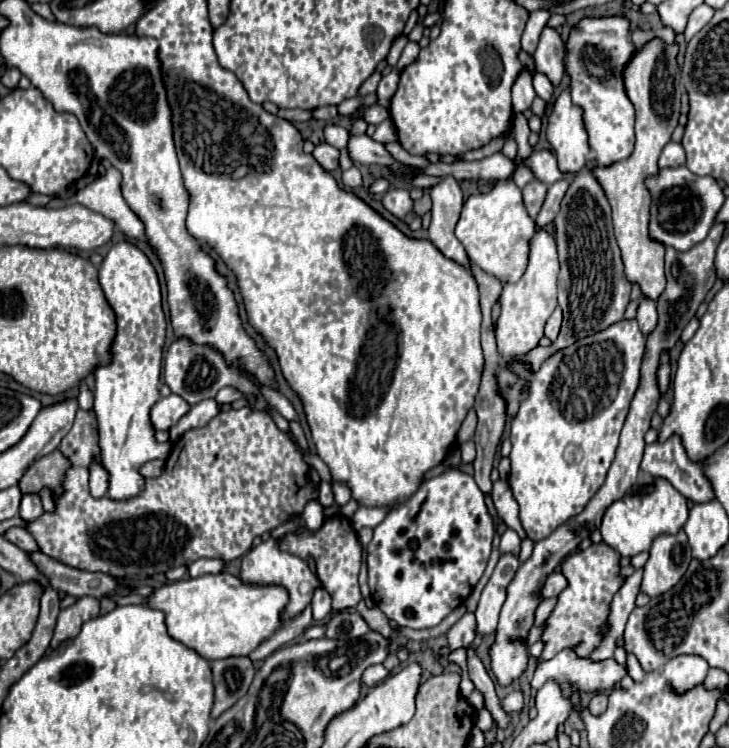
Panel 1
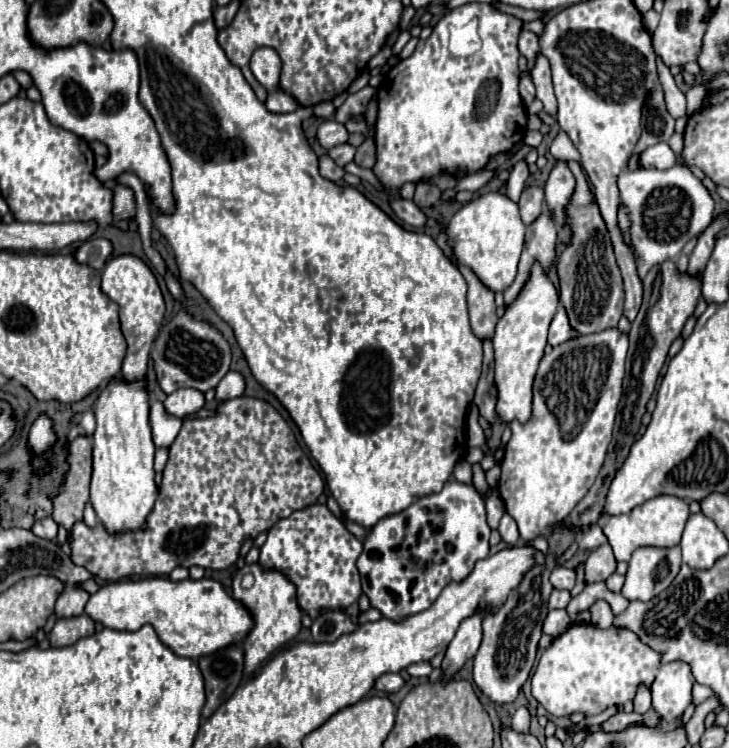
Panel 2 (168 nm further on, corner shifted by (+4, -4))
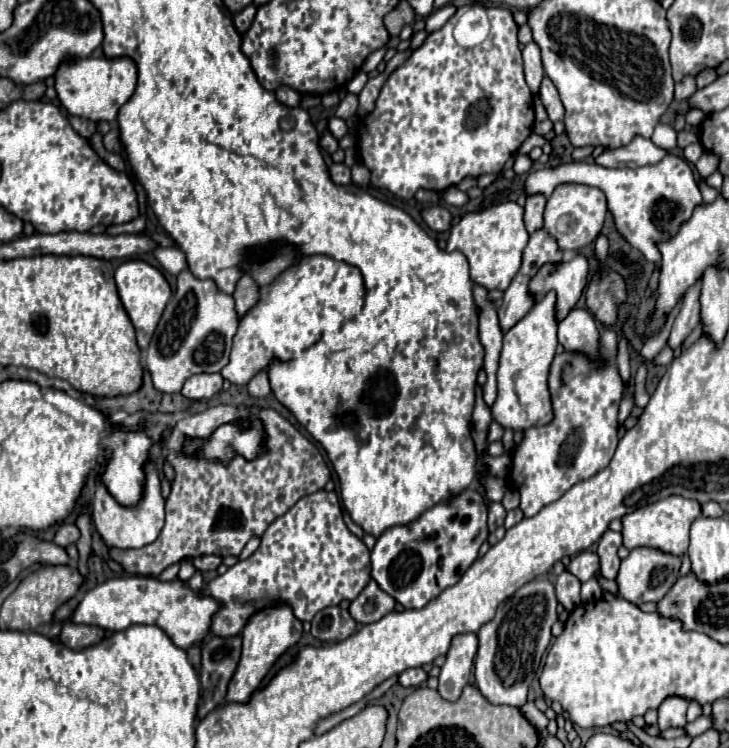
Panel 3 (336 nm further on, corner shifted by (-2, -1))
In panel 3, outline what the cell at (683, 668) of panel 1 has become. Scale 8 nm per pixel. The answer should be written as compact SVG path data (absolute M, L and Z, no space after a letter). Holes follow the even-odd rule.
M677 696L667 698L661 706L659 706L659 730L667 730L667 728L681 728L687 724L685 720L685 712L687 712L689 702Z

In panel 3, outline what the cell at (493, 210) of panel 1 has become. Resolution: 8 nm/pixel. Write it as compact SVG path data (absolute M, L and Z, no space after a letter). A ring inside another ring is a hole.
M501 202L479 212L469 212L449 232L447 252L459 250L467 256L471 266L471 280L487 290L505 290L519 272L521 254L527 244L527 230L523 224L523 208L517 202Z

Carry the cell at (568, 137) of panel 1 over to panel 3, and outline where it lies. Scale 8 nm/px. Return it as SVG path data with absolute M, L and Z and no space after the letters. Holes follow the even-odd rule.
M563 184L547 198L545 206L545 230L557 240L559 248L565 252L579 252L583 246L595 242L601 234L603 220L607 214L607 200L599 188Z

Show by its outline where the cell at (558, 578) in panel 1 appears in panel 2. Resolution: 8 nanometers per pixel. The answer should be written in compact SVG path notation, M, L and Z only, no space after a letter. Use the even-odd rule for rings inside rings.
M557 567L551 573L551 585L555 589L573 589L573 585L575 585L575 571L573 569L565 569L565 567Z

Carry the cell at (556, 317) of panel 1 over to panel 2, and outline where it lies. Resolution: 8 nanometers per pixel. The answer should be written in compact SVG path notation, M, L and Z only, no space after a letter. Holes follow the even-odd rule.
M559 305L553 321L551 321L551 327L549 327L549 345L559 345L559 343L565 343L573 337L573 329L569 327L569 319L567 319L567 313L563 309L563 305Z

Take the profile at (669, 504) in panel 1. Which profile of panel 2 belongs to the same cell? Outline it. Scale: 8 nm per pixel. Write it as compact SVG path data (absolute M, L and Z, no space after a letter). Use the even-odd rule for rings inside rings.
M657 495L643 505L635 507L627 515L611 515L603 525L603 533L613 549L617 561L629 561L633 551L639 547L673 547L681 541L685 521L689 517L689 505L685 499L673 495Z

